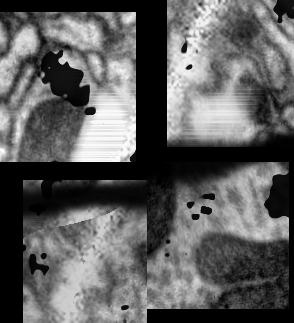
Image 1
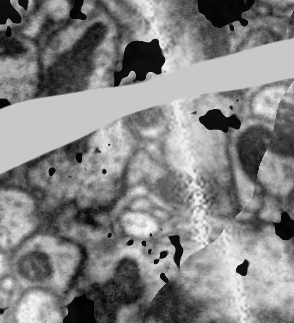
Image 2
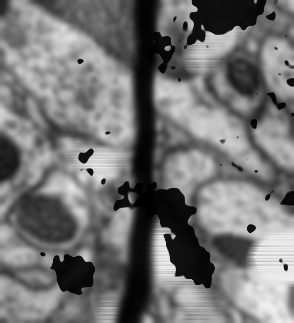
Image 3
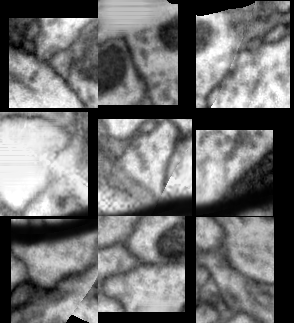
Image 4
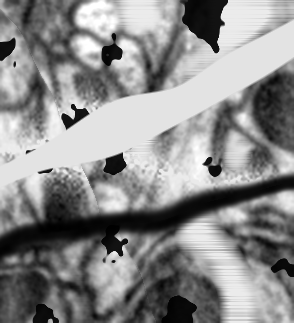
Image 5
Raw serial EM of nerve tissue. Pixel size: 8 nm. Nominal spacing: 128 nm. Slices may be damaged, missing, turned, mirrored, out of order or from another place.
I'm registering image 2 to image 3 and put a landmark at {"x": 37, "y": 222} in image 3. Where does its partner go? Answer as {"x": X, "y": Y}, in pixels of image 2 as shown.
{"x": 285, "y": 121}

